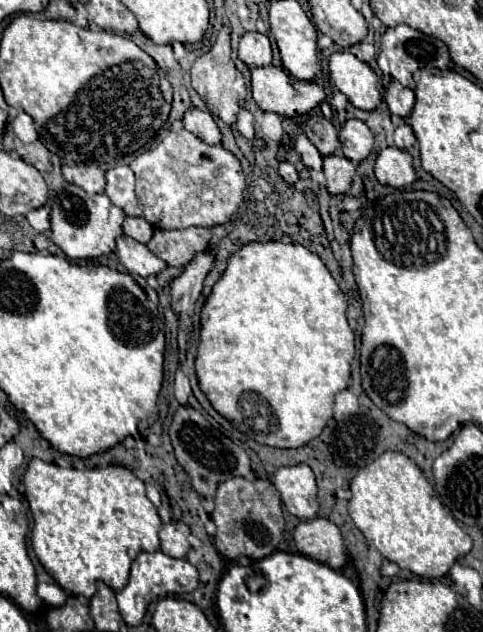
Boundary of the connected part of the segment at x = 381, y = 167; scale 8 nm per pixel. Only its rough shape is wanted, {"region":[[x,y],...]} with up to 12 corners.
{"region":[[383,149],[375,163],[379,183],[395,189],[413,185],[411,155]]}

